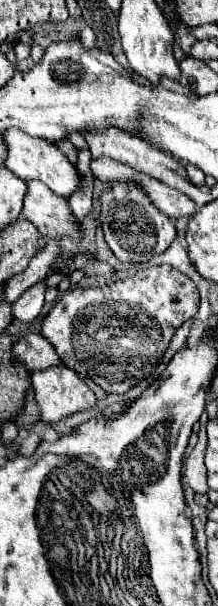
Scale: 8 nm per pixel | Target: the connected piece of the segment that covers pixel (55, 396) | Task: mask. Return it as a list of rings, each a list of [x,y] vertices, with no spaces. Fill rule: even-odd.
[[[56,365],[46,371],[32,371],[30,381],[40,419],[44,423],[60,421],[70,413],[96,405],[92,389],[64,365]]]

